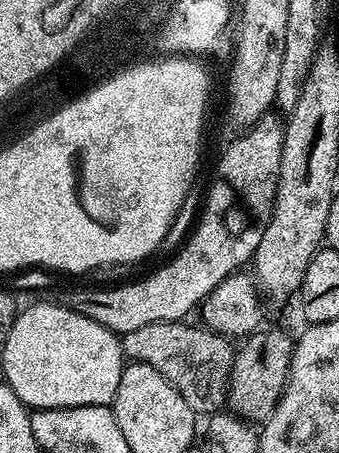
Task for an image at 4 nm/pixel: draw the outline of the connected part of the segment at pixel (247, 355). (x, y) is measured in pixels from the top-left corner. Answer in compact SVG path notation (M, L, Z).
M279 327L268 331L256 330L238 344L227 386L226 406L241 419L255 425L262 425L273 413L277 401L281 401L291 368L291 354L295 348L292 336L287 336Z

